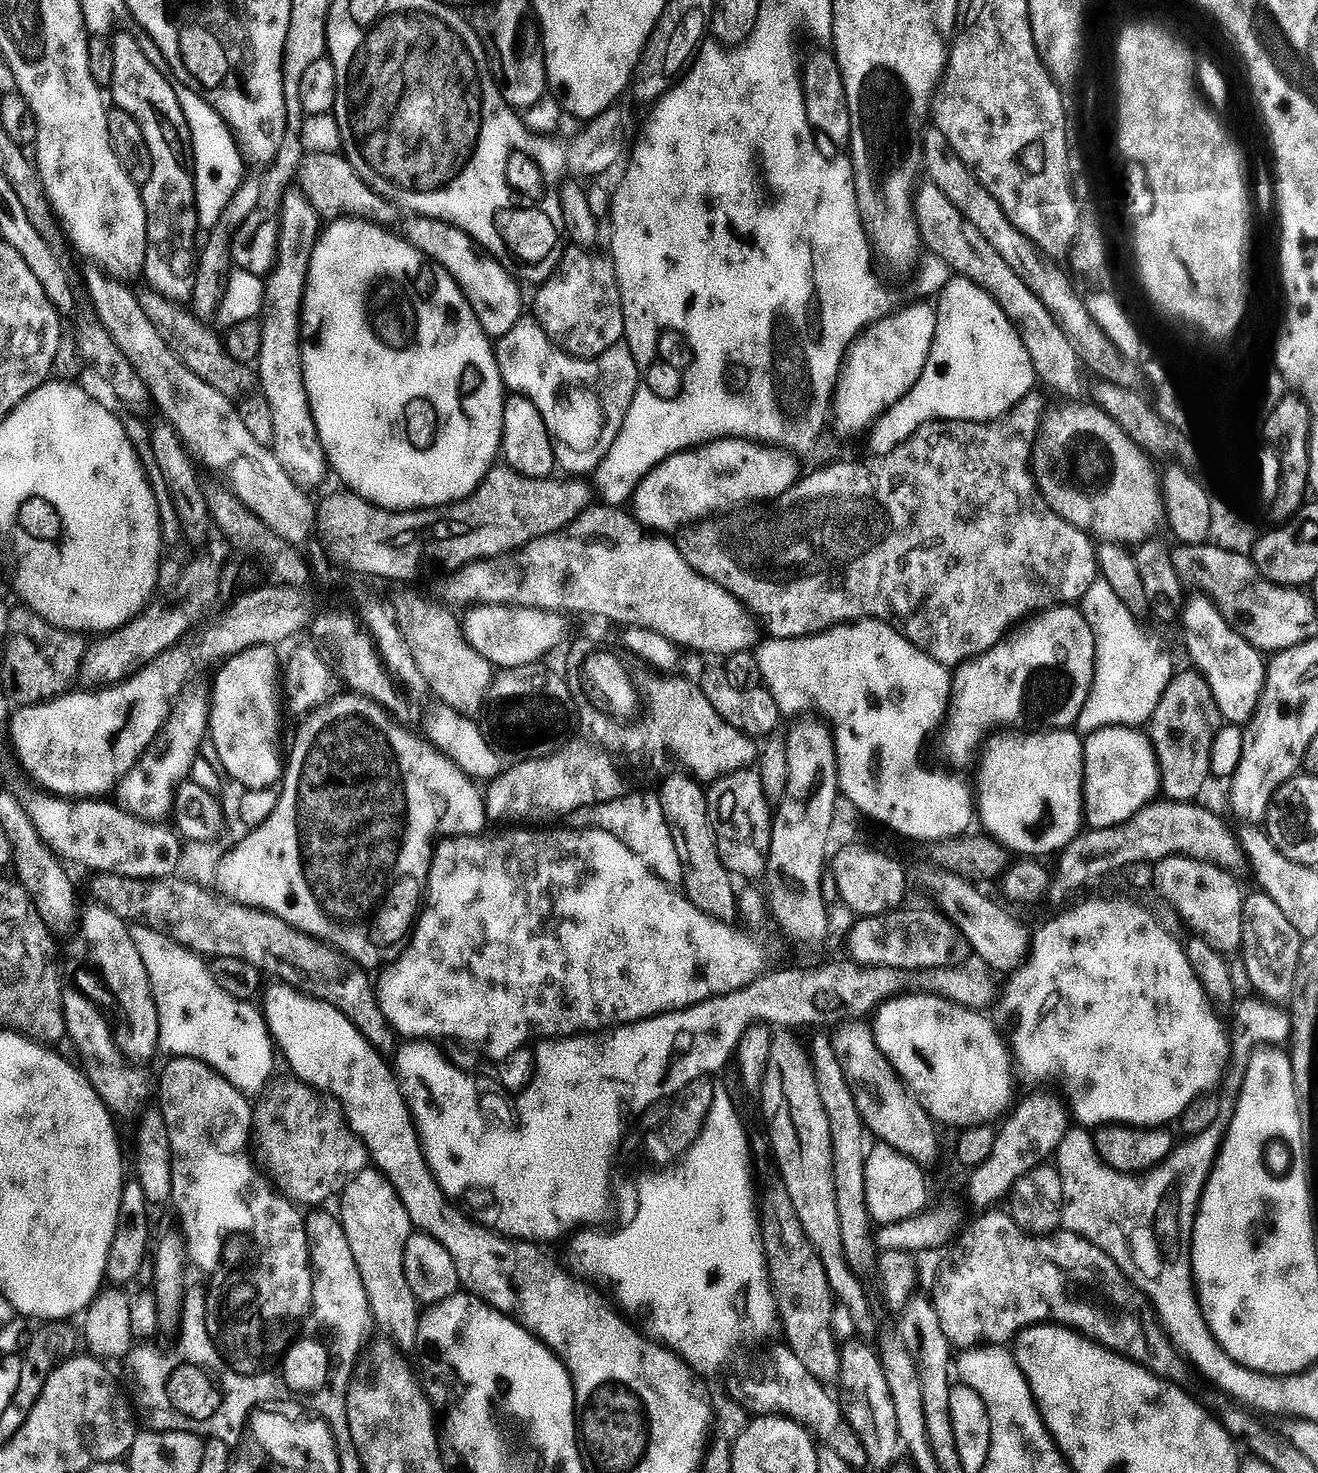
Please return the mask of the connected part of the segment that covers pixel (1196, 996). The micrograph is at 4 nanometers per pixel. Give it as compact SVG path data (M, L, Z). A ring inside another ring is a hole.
M1088 898L1084 900L1084 904L1078 905L1077 908L1074 907L1075 906L1072 906L1067 910L1061 911L1058 915L1060 917L1058 917L1057 920L1050 921L1037 936L1033 935L1031 937L1030 952L1032 948L1032 957L1030 957L1024 965L1021 963L1019 967L1015 969L1014 975L1011 977L1013 980L1010 981L1007 986L1005 983L1000 1000L1000 1008L1002 1006L1005 1014L1010 1017L1011 1022L1014 1024L1012 1036L1009 1035L1008 1038L1010 1050L1013 1054L1013 1061L1019 1073L1022 1076L1024 1074L1025 1078L1032 1084L1058 1082L1068 1098L1070 1104L1070 1106L1068 1105L1069 1111L1079 1125L1101 1126L1118 1123L1141 1123L1143 1127L1159 1129L1160 1123L1164 1120L1171 1120L1172 1116L1176 1116L1176 1112L1180 1112L1180 1109L1188 1108L1188 1104L1192 1104L1192 1096L1196 1096L1196 1090L1200 1083L1194 1075L1193 1064L1194 1062L1204 1062L1200 1060L1209 1060L1209 1062L1220 1060L1224 1052L1224 1036L1220 1036L1220 1028L1216 1028L1216 1020L1212 1020L1212 1016L1208 1016L1208 1004L1204 1004L1204 992L1200 992L1200 984L1196 984L1196 976L1192 976L1192 968L1188 968L1188 960L1184 960L1184 952L1180 952L1180 948L1176 948L1176 944L1169 938L1168 932L1164 932L1164 928L1160 928L1160 924L1156 924L1156 920L1153 919L1153 916L1148 916L1148 912L1140 912L1140 908L1132 908L1132 904L1124 904L1124 900L1103 900L1101 904L1095 904L1091 898Z

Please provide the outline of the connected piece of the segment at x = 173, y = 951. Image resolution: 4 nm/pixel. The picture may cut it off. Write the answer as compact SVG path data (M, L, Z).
M173 945L166 954L166 960L177 970L176 974L180 980L180 1002L182 1014L168 1013L163 1017L160 1027L159 1045L168 1052L168 1056L175 1059L201 1060L208 1064L216 1072L222 1074L231 1084L250 1098L263 1095L276 1070L278 1052L275 1041L268 1029L263 1011L259 1008L252 1008L242 1000L233 997L222 987L217 975L205 965L205 959L188 948L180 945Z

